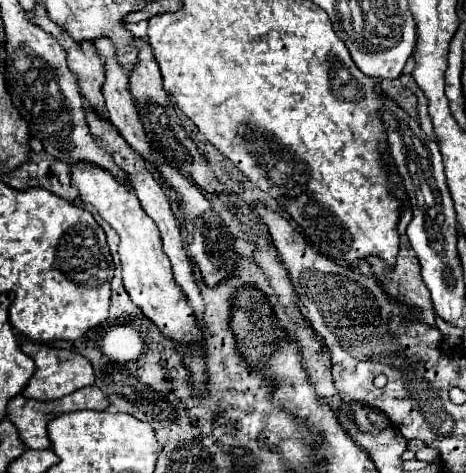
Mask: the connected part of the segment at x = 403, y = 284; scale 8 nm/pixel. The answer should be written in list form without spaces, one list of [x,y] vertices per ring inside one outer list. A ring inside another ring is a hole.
[[[404,202],[402,210],[400,210],[400,222],[398,222],[398,234],[400,234],[400,250],[398,250],[398,258],[396,258],[396,264],[394,266],[388,266],[382,258],[376,258],[376,256],[368,256],[366,262],[372,266],[372,272],[376,274],[376,278],[380,280],[382,288],[392,296],[396,298],[398,302],[404,302],[404,304],[412,304],[412,306],[418,306],[420,312],[422,312],[422,318],[424,322],[428,322],[430,326],[434,326],[434,306],[432,306],[432,300],[430,300],[430,292],[428,288],[424,286],[422,282],[422,276],[420,276],[420,262],[406,238],[406,226],[410,224],[412,220],[412,212],[410,212],[410,204]]]

